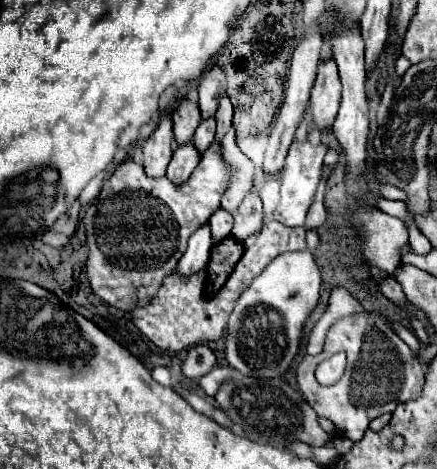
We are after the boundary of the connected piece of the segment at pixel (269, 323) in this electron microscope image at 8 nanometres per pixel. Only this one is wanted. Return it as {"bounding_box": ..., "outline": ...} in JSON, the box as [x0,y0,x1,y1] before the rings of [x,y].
{"bounding_box":[225,230,321,378],"outline":[[[317,230],[307,232],[307,250],[286,252],[275,258],[263,272],[263,294],[261,294],[261,274],[253,278],[247,290],[241,292],[229,314],[227,326],[227,346],[225,358],[229,366],[245,376],[253,378],[279,378],[295,362],[305,322],[311,318],[319,302],[321,274],[314,259],[314,252],[321,244]]]}

